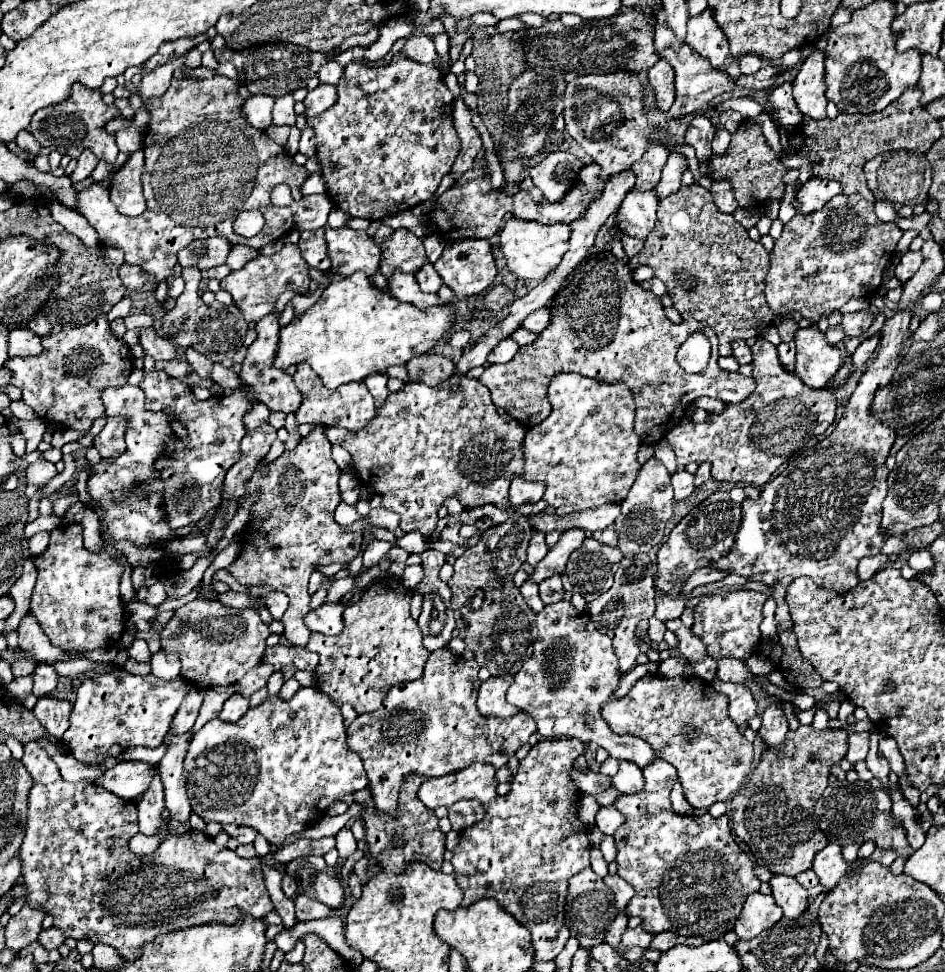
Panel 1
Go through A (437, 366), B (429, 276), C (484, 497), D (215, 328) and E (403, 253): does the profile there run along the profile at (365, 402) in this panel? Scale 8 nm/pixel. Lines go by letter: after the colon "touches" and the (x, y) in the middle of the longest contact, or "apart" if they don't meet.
A: apart
B: apart
C: touches (365, 425)
D: apart
E: apart

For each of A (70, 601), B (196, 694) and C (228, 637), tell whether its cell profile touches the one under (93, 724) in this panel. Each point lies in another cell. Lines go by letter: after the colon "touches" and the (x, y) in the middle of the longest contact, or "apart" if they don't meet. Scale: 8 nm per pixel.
A: apart
B: touches (179, 707)
C: touches (186, 678)

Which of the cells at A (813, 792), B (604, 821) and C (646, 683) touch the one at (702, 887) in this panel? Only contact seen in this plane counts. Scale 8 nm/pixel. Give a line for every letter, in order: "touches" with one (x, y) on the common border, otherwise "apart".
A: touches (730, 825)
B: touches (621, 814)
C: touches (671, 764)

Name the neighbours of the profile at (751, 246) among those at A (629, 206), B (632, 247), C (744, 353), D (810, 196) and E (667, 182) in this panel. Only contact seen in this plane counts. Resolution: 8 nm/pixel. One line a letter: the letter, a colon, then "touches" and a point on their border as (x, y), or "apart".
A: touches (656, 220)
B: touches (640, 250)
C: touches (733, 341)
D: apart
E: touches (671, 194)

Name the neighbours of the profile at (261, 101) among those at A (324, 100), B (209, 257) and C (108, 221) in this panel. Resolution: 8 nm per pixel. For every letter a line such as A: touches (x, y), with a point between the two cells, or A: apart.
A: apart
B: apart
C: touches (253, 126)

